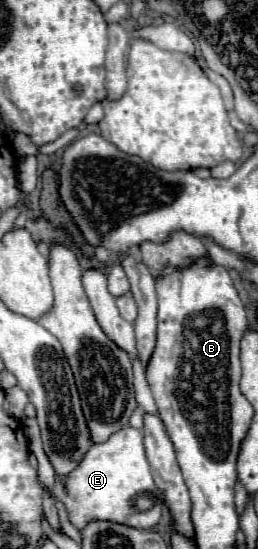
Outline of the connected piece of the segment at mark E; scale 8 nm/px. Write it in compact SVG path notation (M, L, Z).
M132 427L120 429L106 443L92 445L66 479L56 477L53 491L68 511L70 523L78 529L90 521L114 521L136 529L150 529L160 521L164 503L148 469L142 431Z

